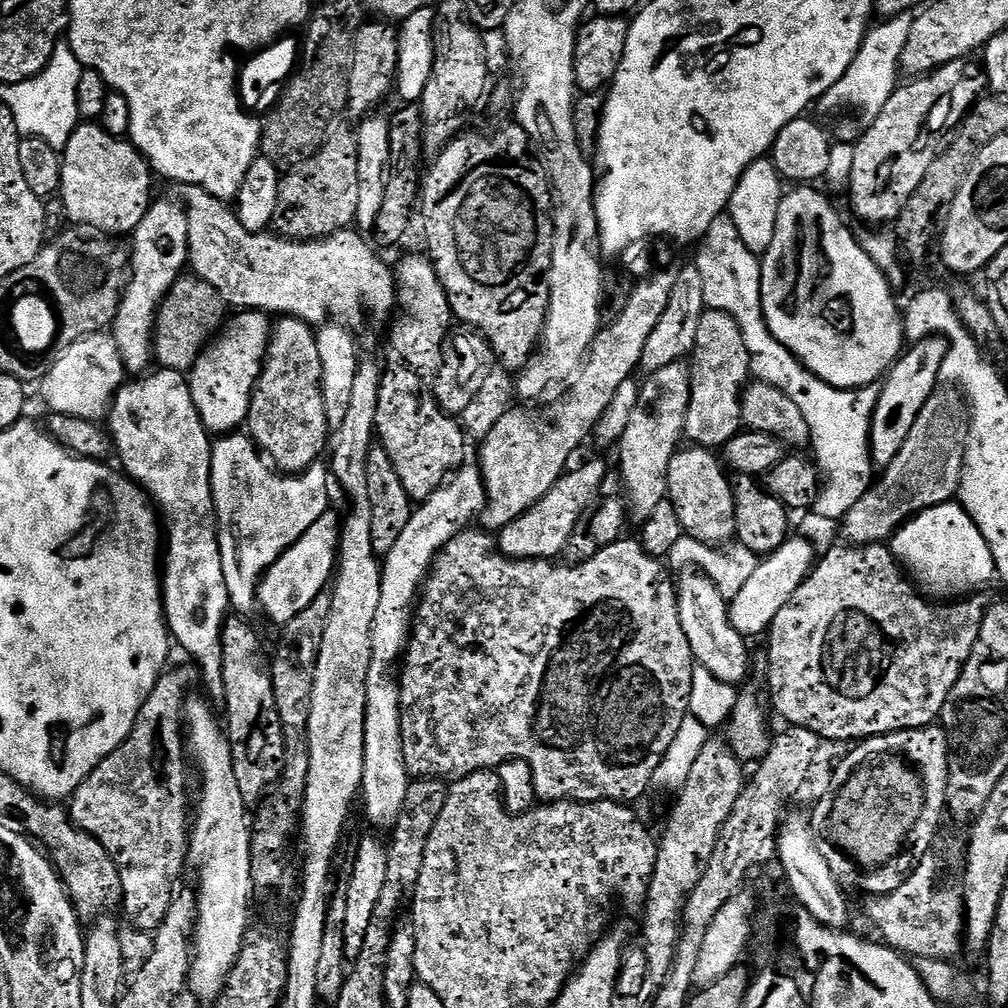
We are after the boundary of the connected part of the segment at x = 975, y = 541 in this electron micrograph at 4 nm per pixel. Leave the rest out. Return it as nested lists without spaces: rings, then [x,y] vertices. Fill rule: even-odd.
[[[956,502],[939,504],[919,512],[896,532],[890,547],[893,556],[905,569],[912,568],[915,583],[929,597],[944,602],[979,593],[984,590],[980,588],[986,587],[996,576],[992,548],[972,517]]]

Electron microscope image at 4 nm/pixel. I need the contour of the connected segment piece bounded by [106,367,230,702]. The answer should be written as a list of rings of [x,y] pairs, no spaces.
[[[157,367],[139,378],[129,379],[114,393],[106,424],[115,445],[115,455],[120,455],[119,467],[148,493],[153,505],[158,509],[158,516],[166,533],[166,543],[162,548],[162,595],[164,619],[168,622],[171,639],[175,643],[177,640],[196,659],[195,667],[202,684],[204,680],[205,686],[208,687],[207,695],[213,701],[223,701],[222,630],[230,612],[230,605],[226,574],[222,574],[220,537],[216,530],[216,507],[212,497],[214,440],[195,408],[189,377],[178,370]]]

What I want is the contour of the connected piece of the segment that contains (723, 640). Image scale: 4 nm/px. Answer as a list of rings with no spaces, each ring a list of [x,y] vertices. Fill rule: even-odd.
[[[688,570],[683,573],[684,576],[678,580],[676,590],[676,601],[680,611],[680,621],[682,630],[686,630],[686,638],[692,647],[692,654],[695,663],[699,667],[710,670],[716,678],[733,686],[740,686],[749,679],[750,675],[750,649],[748,650],[745,637],[740,635],[740,631],[732,625],[732,619],[728,613],[730,604],[725,600],[724,595],[718,590],[718,586],[709,576],[703,575],[695,570]]]

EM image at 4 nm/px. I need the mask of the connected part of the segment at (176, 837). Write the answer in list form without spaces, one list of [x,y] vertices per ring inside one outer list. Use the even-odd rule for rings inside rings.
[[[191,667],[176,668],[165,671],[164,675],[158,678],[158,682],[154,686],[154,690],[150,690],[150,694],[146,698],[146,702],[142,702],[142,710],[138,710],[138,718],[134,722],[134,726],[130,730],[130,734],[122,742],[119,752],[112,752],[102,762],[98,762],[98,766],[86,778],[86,782],[82,782],[82,786],[78,786],[78,790],[70,797],[70,811],[73,822],[82,830],[86,830],[86,834],[90,834],[94,838],[98,838],[98,842],[102,842],[102,846],[106,846],[106,850],[110,850],[110,854],[116,859],[116,865],[120,868],[120,877],[122,878],[122,890],[124,891],[124,902],[122,912],[128,915],[128,920],[140,932],[155,933],[164,921],[166,910],[170,910],[172,905],[172,897],[177,891],[176,883],[180,880],[180,875],[184,872],[184,864],[189,863],[188,859],[188,841],[190,839],[190,800],[188,804],[188,764],[190,768],[190,760],[186,755],[186,725],[184,723],[184,702],[188,687],[192,683],[197,683],[198,676]]]

